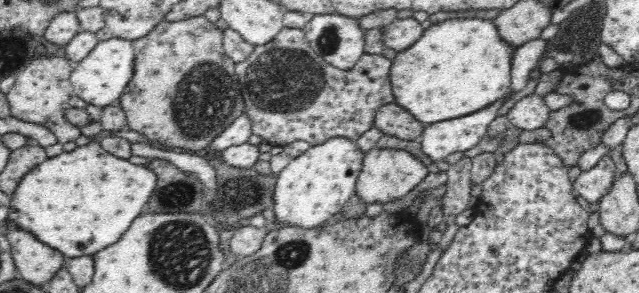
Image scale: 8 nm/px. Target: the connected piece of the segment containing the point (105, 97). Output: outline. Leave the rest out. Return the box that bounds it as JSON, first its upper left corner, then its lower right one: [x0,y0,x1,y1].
[70,38,134,107]

